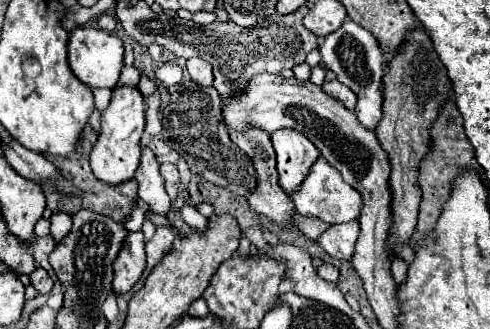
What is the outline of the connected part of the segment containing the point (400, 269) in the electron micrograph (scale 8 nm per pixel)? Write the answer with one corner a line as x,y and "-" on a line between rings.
397,255
397,257
393,257
393,265
391,265
391,271
393,271
393,277
395,277
395,281
399,283
399,281
403,281
403,277
407,277
407,263

